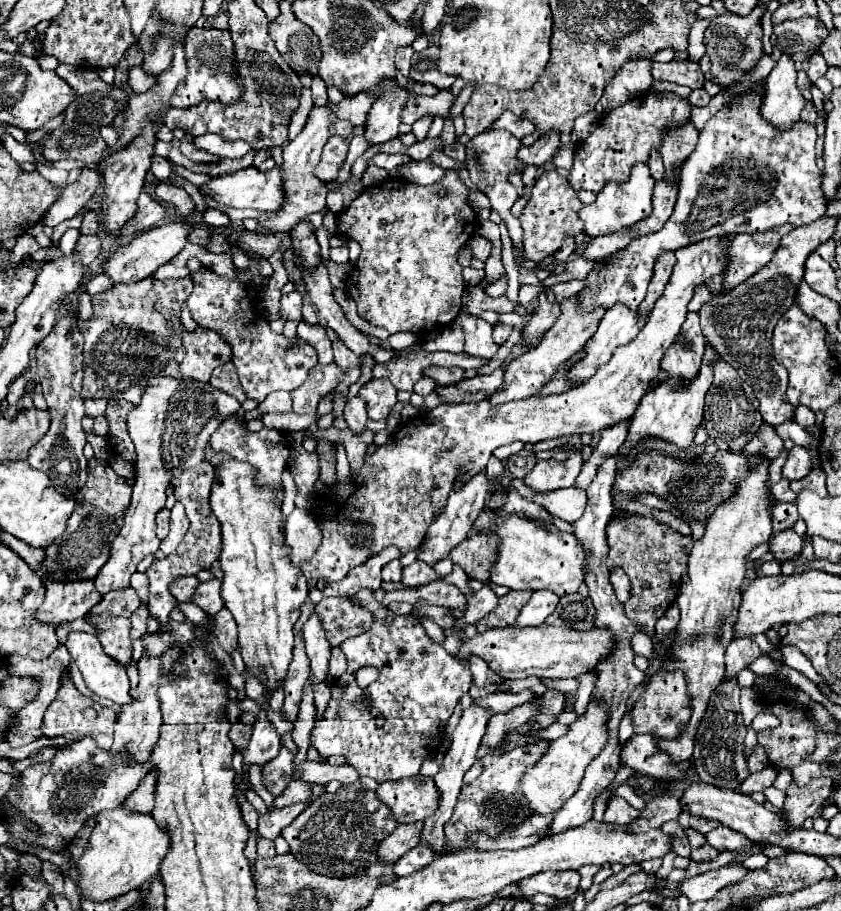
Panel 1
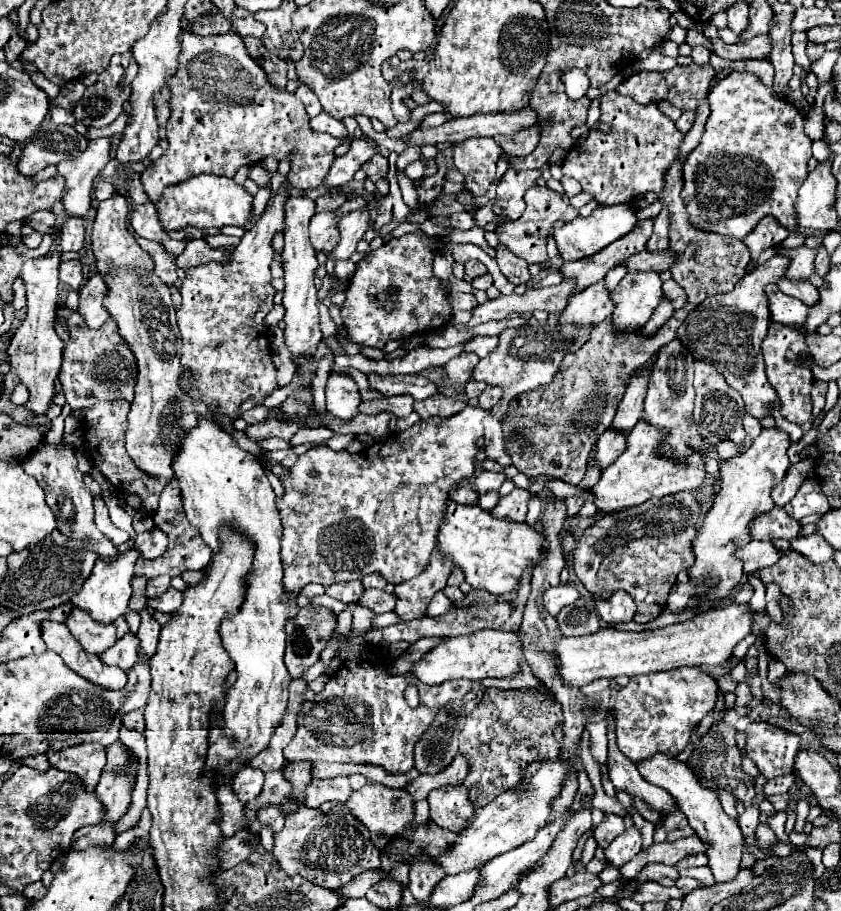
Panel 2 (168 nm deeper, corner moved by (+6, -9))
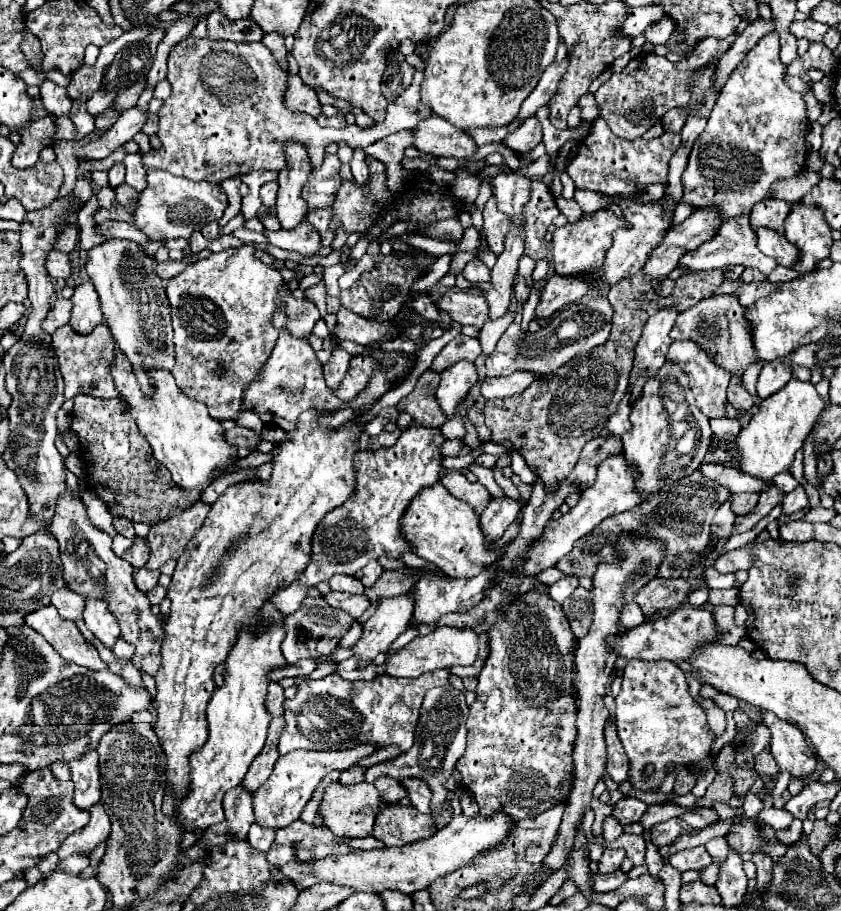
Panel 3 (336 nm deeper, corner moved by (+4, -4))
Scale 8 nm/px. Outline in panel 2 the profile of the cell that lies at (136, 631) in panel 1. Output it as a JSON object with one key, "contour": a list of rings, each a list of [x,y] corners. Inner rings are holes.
{"contour":[[[128,632],[110,650],[106,650],[106,654],[100,654],[100,658],[102,662],[118,666],[124,672],[128,672],[130,666],[134,666],[134,662],[138,660],[138,644],[138,636],[134,632]]]}

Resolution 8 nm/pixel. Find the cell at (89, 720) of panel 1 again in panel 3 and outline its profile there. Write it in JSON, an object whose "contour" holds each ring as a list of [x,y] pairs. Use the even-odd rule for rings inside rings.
{"contour":[[[96,751],[80,761],[70,761],[72,781],[74,781],[74,805],[88,811],[100,801],[100,775],[98,775],[98,757]]]}

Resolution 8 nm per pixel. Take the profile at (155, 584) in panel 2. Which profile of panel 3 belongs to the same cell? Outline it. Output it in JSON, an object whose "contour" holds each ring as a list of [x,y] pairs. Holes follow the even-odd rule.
{"contour":[[[138,569],[138,571],[134,573],[134,583],[136,583],[136,587],[138,587],[142,593],[146,593],[146,591],[150,591],[150,589],[158,583],[158,577],[160,577],[160,571]]]}

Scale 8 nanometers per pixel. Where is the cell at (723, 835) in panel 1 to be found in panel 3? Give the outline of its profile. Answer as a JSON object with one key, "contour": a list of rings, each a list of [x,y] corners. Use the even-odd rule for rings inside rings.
{"contour":[[[620,835],[616,839],[616,843],[602,843],[602,847],[606,849],[612,849],[612,847],[624,847],[626,849],[626,855],[628,859],[634,863],[634,865],[644,865],[644,851],[646,851],[646,841],[642,835]]]}

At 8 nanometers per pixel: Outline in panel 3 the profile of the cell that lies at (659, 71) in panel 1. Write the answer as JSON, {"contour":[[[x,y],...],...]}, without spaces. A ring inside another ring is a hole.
{"contour":[[[640,53],[624,67],[624,71],[612,73],[610,81],[596,91],[594,97],[600,117],[608,123],[616,137],[626,141],[640,139],[658,119],[664,117],[666,111],[688,101],[688,77],[692,77],[692,73],[694,71],[678,71],[666,57]]]}

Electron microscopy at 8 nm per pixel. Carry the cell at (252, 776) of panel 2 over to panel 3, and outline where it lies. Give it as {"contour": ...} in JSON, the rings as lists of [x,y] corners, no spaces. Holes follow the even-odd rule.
{"contour":[[[232,789],[228,797],[224,797],[224,817],[230,823],[228,833],[234,841],[246,841],[248,829],[254,823],[252,817],[252,793],[240,789]]]}

